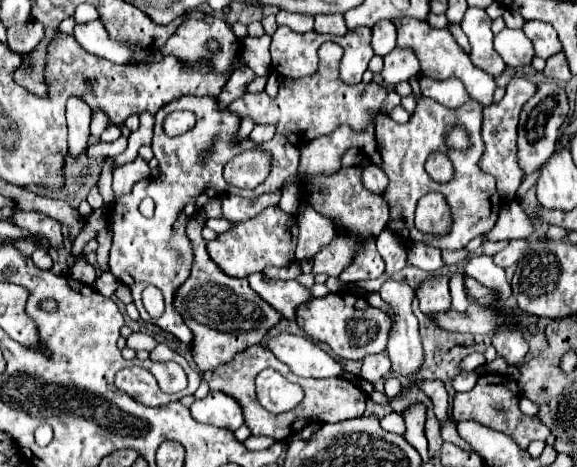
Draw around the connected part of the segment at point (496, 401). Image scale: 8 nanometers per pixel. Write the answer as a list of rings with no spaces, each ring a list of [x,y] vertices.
[[[482,374],[470,392],[454,396],[452,418],[456,422],[476,420],[492,430],[508,434],[510,438],[514,438],[520,444],[520,448],[528,448],[528,444],[532,440],[546,440],[550,430],[546,424],[538,422],[536,418],[522,414],[522,410],[518,408],[518,394],[520,394],[520,388],[518,388],[518,382],[514,378],[510,378],[506,374]]]

